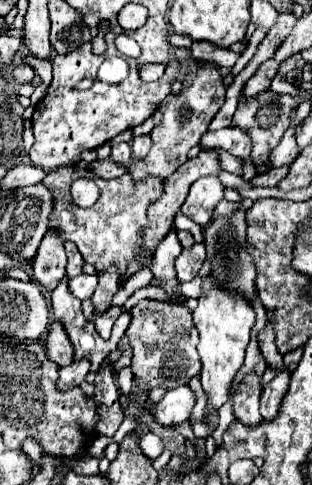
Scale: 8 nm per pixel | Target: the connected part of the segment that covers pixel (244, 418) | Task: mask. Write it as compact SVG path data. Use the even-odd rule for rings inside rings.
M247 376L237 392L235 392L235 416L241 424L245 426L259 426L263 422L259 414L259 396L261 396L261 386L259 386L257 376Z

